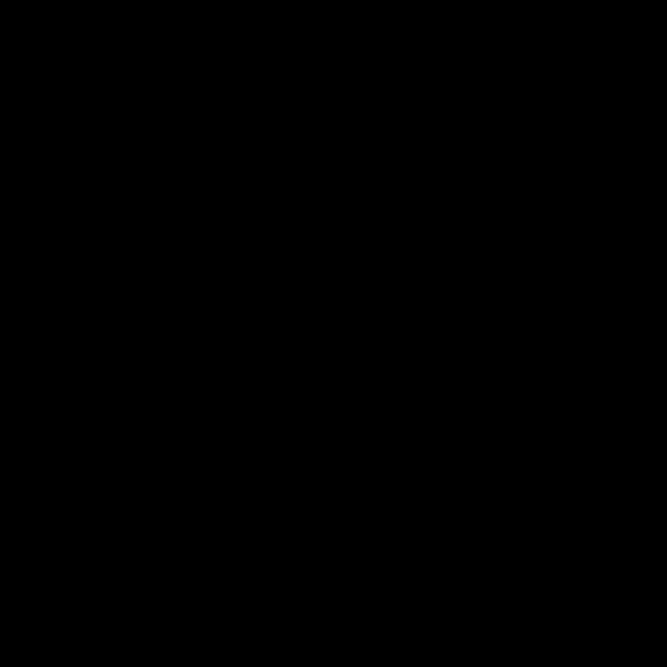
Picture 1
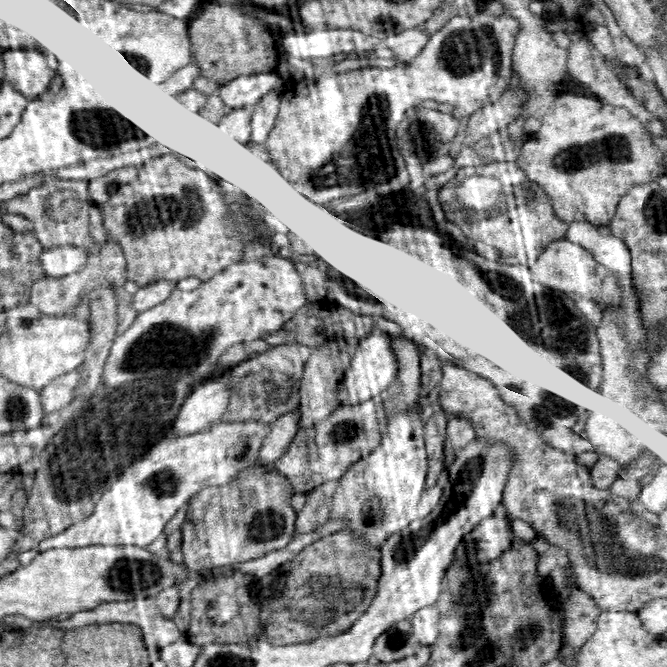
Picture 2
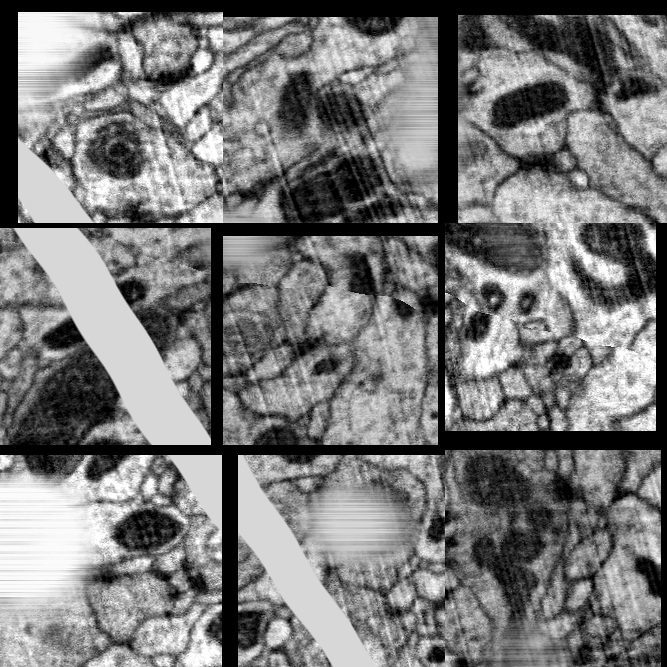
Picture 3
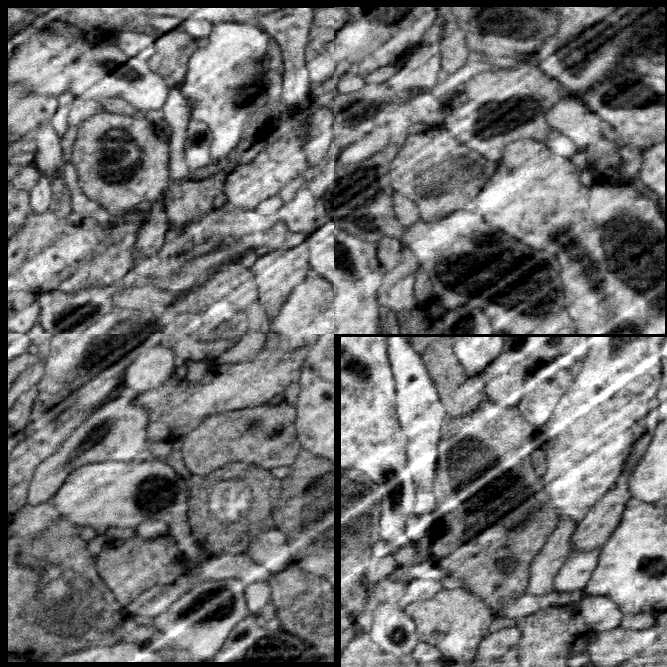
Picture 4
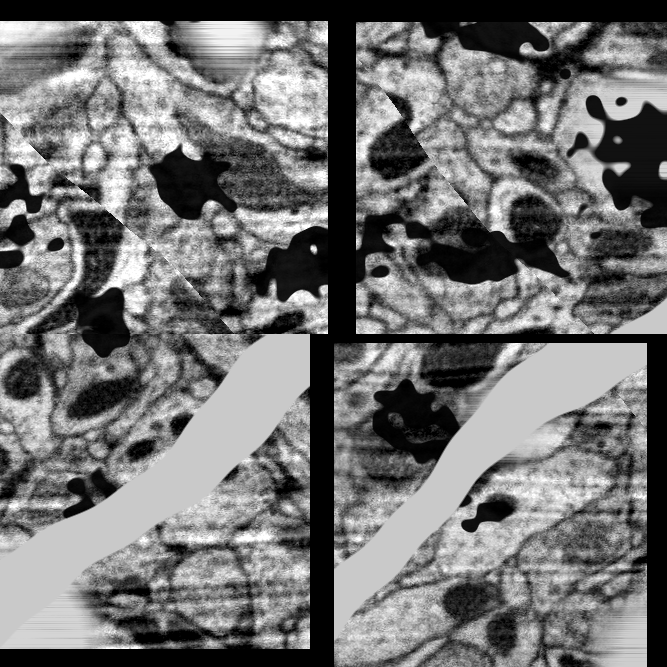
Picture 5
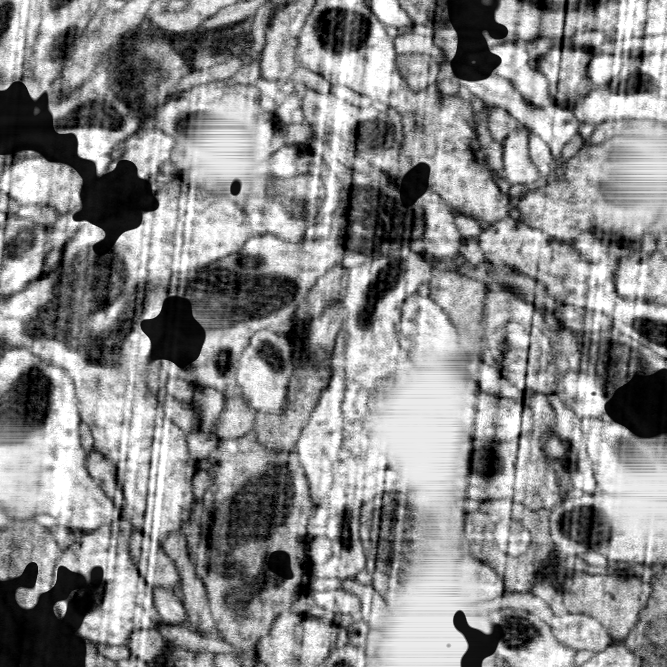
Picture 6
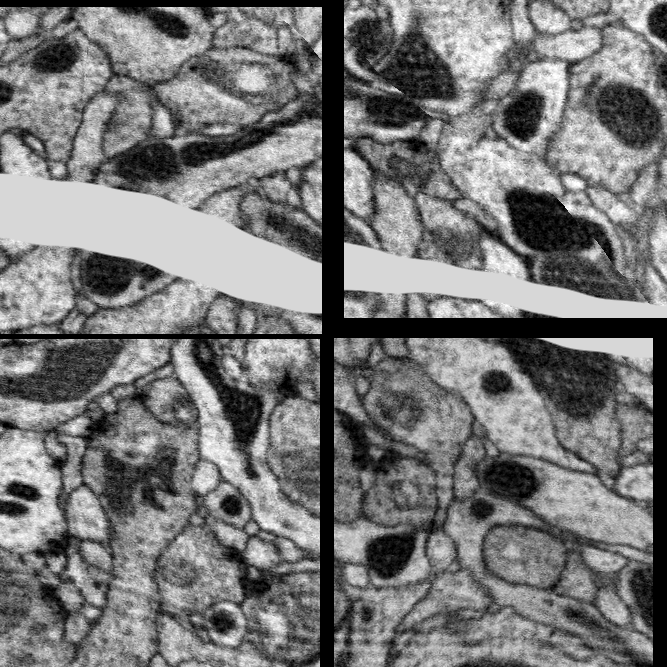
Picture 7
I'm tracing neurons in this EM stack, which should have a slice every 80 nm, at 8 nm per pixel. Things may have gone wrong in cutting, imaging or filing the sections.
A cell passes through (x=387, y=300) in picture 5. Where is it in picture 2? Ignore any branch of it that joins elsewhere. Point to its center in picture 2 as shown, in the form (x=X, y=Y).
(x=59, y=209)

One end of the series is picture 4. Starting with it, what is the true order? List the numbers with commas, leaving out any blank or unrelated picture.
4, 6, 3, 2, 7, 5

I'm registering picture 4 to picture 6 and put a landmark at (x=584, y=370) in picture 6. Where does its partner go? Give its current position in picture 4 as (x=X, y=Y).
(x=156, y=339)

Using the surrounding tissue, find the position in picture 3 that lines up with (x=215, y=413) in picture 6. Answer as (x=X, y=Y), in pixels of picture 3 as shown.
(x=537, y=370)

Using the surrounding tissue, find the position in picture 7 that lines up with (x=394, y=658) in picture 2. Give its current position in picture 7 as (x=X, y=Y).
(x=230, y=516)

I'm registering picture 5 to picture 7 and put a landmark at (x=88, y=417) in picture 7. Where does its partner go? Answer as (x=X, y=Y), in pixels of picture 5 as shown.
(x=232, y=225)

